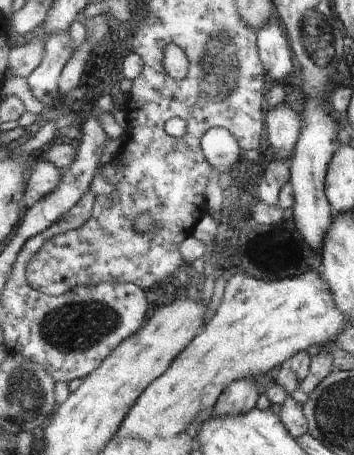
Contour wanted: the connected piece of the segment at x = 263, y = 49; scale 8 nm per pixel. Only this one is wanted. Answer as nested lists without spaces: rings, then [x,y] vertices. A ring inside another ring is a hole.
[[[270,18],[268,24],[259,31],[259,52],[268,68],[269,78],[274,82],[282,82],[294,68],[294,53],[290,48],[287,32],[282,31],[277,20]]]

